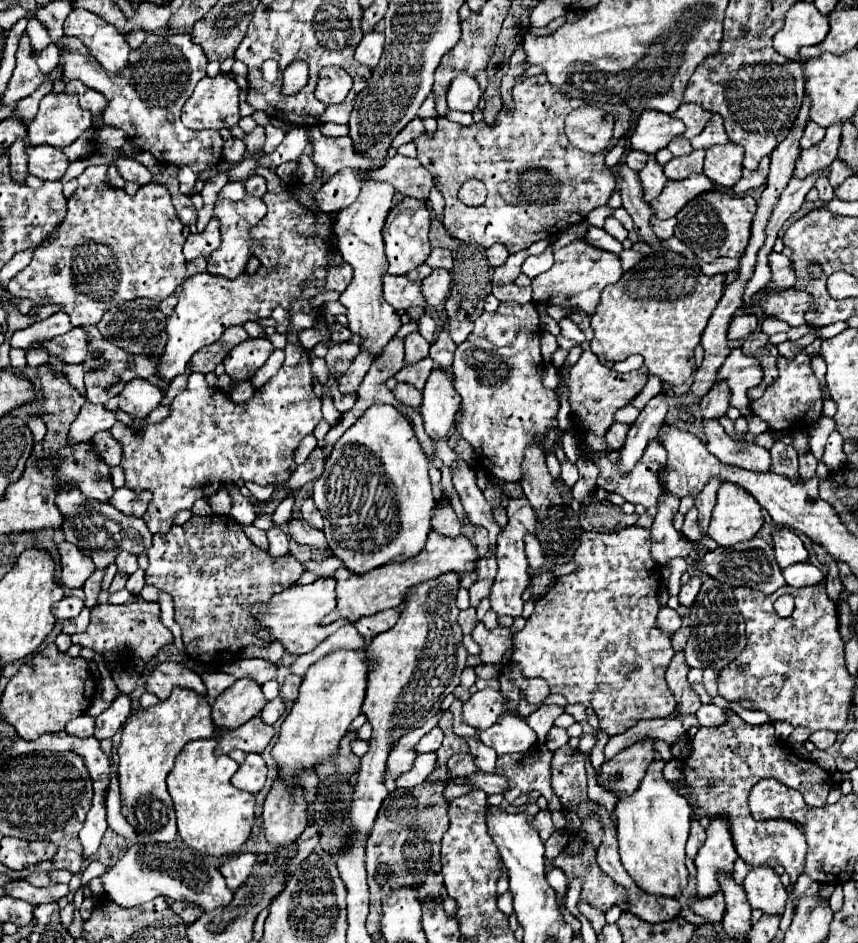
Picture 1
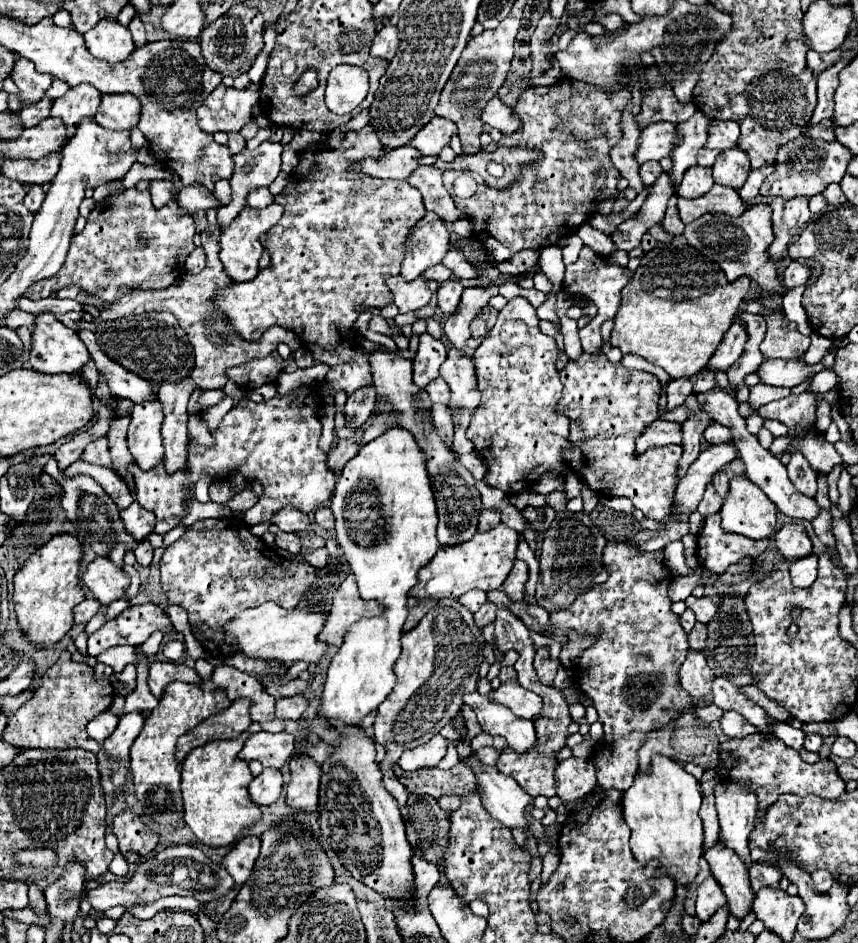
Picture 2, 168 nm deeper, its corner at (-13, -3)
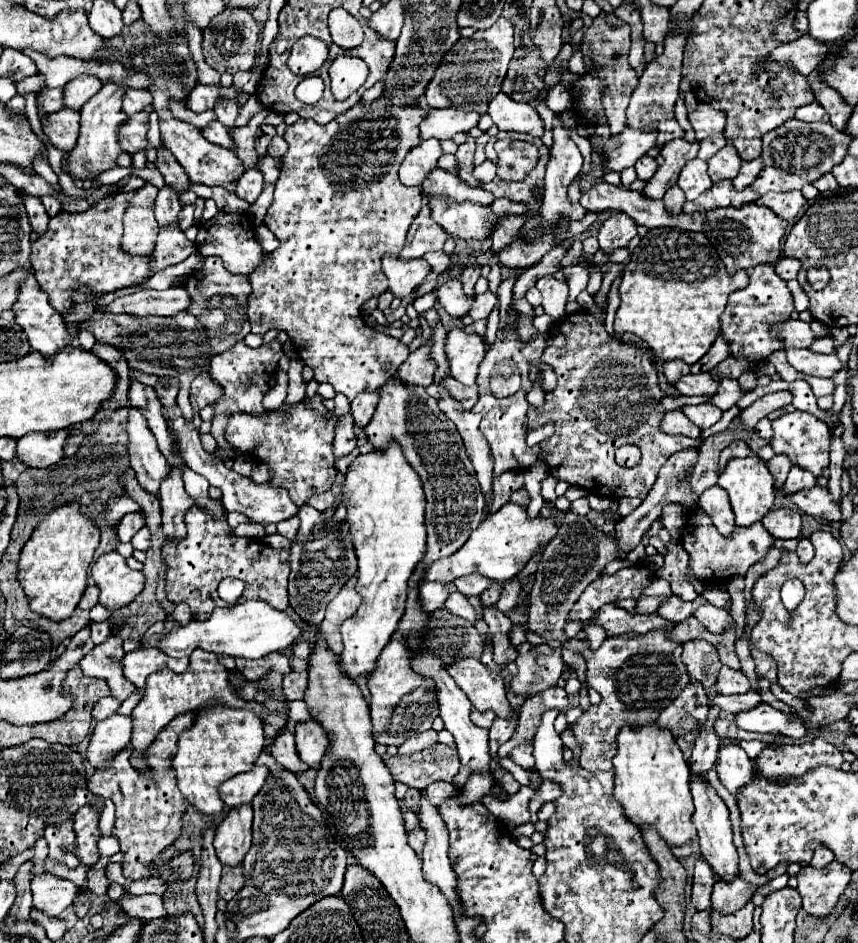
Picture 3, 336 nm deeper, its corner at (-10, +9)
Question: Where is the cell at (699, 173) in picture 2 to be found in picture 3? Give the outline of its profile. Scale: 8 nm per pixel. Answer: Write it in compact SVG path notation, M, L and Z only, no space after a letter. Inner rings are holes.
M694 158L684 166L678 178L678 186L684 190L688 200L696 200L702 192L712 188L712 180L706 172L706 162L700 158Z

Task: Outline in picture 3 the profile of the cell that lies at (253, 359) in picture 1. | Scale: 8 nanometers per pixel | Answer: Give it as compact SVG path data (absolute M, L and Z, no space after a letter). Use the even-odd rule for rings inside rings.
M272 340L270 344L262 344L260 348L250 348L244 342L234 344L234 348L228 348L222 354L216 354L210 362L210 376L216 384L222 386L222 398L212 406L214 408L214 418L212 418L212 436L218 442L218 448L222 456L234 456L230 444L222 438L222 410L256 410L258 414L264 414L266 408L262 406L262 398L268 392L268 380L276 374L278 370L278 360L282 356L282 344L278 340Z

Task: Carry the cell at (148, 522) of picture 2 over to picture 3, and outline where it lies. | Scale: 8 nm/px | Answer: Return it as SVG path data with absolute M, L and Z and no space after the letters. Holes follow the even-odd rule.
M136 512L136 514L126 514L126 516L120 520L118 528L116 528L120 542L130 542L132 536L134 536L142 526L144 526L144 514L138 514L138 512Z

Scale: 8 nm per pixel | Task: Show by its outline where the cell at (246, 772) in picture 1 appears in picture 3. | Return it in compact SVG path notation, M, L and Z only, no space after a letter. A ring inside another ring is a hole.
M254 766L250 772L236 774L224 784L220 784L220 798L228 808L246 804L256 796L266 778L268 778L268 768Z

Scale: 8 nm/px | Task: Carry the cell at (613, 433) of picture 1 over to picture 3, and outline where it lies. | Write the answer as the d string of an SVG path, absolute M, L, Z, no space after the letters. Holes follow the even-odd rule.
M672 410L672 412L666 412L664 420L662 420L662 430L666 434L684 434L684 436L690 436L690 438L698 438L700 436L700 428L690 422L680 410Z

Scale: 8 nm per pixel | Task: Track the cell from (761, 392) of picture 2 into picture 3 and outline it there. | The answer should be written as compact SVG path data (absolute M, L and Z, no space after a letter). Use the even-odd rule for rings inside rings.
M722 378L718 394L714 394L714 398L710 402L714 406L718 406L722 412L726 412L732 408L732 404L736 404L740 400L740 396L744 396L744 390L740 390L738 382L732 378Z

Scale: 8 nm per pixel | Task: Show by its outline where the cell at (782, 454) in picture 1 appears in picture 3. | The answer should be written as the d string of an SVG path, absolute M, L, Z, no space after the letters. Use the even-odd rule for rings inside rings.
M792 466L792 468L790 468L790 474L788 474L786 482L784 482L782 492L784 492L784 494L794 494L794 492L812 488L814 484L816 484L816 478L814 478L808 470L802 470L802 468L798 468L798 466Z

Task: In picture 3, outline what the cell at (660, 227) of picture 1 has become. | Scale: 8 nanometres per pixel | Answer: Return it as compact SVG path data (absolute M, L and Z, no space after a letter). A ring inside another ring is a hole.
M674 184L674 186L664 194L662 200L664 200L668 212L672 212L672 214L680 214L680 212L682 212L682 206L684 206L684 202L686 202L686 196L684 196L684 192L680 190L680 186Z

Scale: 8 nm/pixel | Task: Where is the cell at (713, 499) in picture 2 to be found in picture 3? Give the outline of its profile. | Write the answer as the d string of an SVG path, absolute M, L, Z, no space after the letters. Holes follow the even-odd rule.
M712 486L708 488L708 492L704 492L698 500L698 506L712 518L714 526L718 528L718 532L722 536L732 536L734 532L734 512L730 508L730 500L726 496L726 492L720 486Z

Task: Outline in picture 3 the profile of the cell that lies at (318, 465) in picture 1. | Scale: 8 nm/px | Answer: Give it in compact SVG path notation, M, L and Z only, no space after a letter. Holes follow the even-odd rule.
M378 390L376 392L364 392L352 400L352 416L354 416L354 426L364 428L376 410L378 404Z

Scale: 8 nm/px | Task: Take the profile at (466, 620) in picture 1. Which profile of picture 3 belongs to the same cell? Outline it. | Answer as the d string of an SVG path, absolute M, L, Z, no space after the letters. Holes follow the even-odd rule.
M494 582L494 584L490 584L490 588L486 588L486 592L480 596L480 600L482 600L484 604L492 606L492 604L496 604L496 602L498 602L500 594L502 594L502 584Z

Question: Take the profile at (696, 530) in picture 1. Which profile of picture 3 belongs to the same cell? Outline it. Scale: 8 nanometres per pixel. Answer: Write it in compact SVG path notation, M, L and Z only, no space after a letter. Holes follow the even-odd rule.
M696 508L688 514L682 530L682 546L690 554L692 576L700 582L726 582L732 576L746 576L750 566L764 560L772 544L774 544L774 538L766 532L762 524L752 524L752 528L738 526L732 538L720 536L710 516L702 508Z

